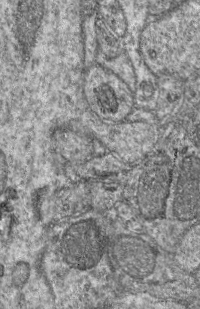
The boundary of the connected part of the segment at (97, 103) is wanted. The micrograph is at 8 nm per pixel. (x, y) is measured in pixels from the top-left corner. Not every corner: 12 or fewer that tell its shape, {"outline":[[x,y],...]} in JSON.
{"outline":[[96,63],[83,93],[92,112],[127,121],[135,106],[126,83]]}

